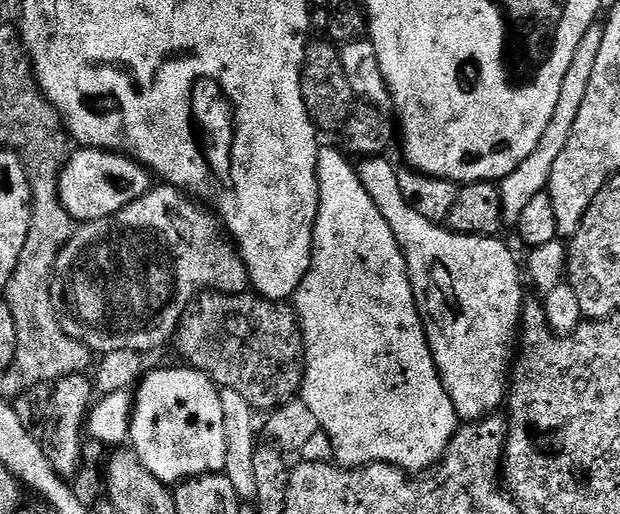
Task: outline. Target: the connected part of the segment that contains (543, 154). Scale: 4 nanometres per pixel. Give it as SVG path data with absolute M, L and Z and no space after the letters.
M589 27L583 34L578 44L574 45L571 62L568 64L567 74L563 82L558 85L555 99L552 105L552 116L545 128L540 131L540 142L523 162L510 174L500 181L501 201L503 202L503 222L509 226L515 226L523 214L523 209L535 194L546 191L549 185L551 170L554 169L555 160L563 152L571 130L574 128L575 120L578 118L579 107L583 104L584 95L587 94L587 83L591 80L591 73L595 68L595 61L602 46L604 27Z

